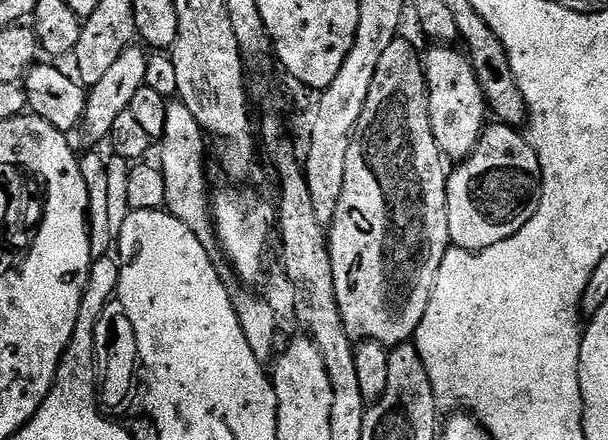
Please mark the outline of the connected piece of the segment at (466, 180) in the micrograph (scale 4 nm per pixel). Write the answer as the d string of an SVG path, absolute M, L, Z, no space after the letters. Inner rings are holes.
M499 121L493 122L493 124L493 127L492 124L485 126L484 132L480 134L480 140L476 142L476 147L469 153L467 159L457 166L460 168L456 172L453 170L448 177L448 228L450 229L450 243L453 247L461 247L467 251L481 251L487 247L498 247L502 241L514 237L514 233L518 233L518 229L522 229L522 225L526 225L526 221L530 221L530 217L534 217L534 213L538 213L538 205L540 204L542 169L538 165L538 157L534 153L534 149L517 128Z

